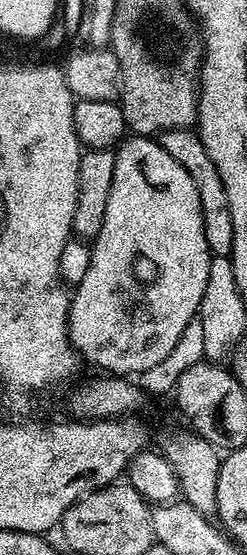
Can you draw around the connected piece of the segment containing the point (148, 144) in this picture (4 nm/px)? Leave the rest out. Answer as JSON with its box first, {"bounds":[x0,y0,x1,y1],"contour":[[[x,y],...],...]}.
{"bounds":[68,135,213,377],"contour":[[[132,135],[125,138],[115,148],[115,153],[114,181],[110,181],[110,198],[106,200],[106,217],[102,217],[102,229],[91,244],[90,269],[86,269],[86,277],[82,277],[82,281],[75,284],[70,295],[68,336],[72,347],[85,364],[93,363],[94,366],[104,370],[101,372],[111,373],[116,377],[140,377],[144,371],[165,360],[174,349],[174,345],[178,343],[186,325],[198,315],[202,293],[206,293],[206,280],[210,275],[210,261],[213,254],[206,245],[206,229],[202,225],[202,201],[198,201],[198,189],[190,173],[186,173],[186,169],[182,169],[182,165],[178,165],[178,161],[174,161],[174,157],[170,157],[170,153],[166,153],[166,149],[162,149],[162,145],[152,137]]]}

